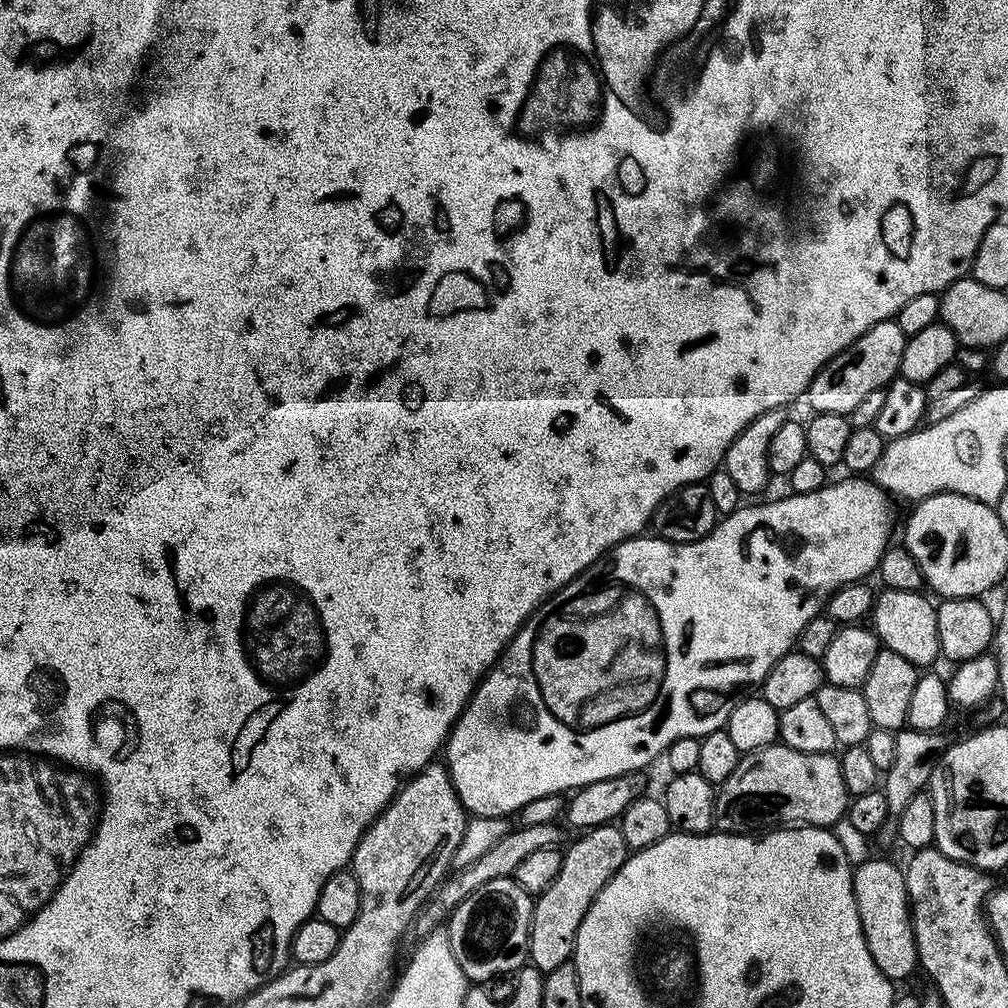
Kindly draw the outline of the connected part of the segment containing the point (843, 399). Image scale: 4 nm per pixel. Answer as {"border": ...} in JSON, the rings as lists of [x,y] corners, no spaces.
{"border":[[[895,319],[883,320],[866,330],[866,334],[859,336],[849,348],[826,361],[808,384],[806,401],[812,407],[811,411],[848,416],[876,391],[887,389],[900,376],[902,350],[907,341],[908,337],[902,334],[902,326],[898,326]]]}

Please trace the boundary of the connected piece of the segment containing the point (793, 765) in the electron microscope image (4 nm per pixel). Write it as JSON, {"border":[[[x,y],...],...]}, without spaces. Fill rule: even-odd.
{"border":[[[774,743],[753,752],[743,753],[737,762],[736,772],[730,774],[716,788],[716,822],[715,827],[721,833],[733,831],[732,820],[728,815],[732,812],[732,804],[745,800],[752,808],[761,808],[764,812],[773,812],[780,822],[792,826],[811,826],[813,828],[828,828],[845,819],[850,795],[846,782],[843,781],[840,760],[831,752],[826,754],[802,754],[802,750],[794,750],[782,743]]]}

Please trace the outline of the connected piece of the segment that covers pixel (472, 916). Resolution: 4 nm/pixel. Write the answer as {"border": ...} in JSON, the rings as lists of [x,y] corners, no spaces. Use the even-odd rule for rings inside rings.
{"border":[[[519,879],[486,882],[470,898],[466,898],[450,913],[446,927],[454,958],[462,966],[469,982],[488,982],[495,976],[515,974],[528,960],[528,939],[532,925],[533,897],[519,884]]]}

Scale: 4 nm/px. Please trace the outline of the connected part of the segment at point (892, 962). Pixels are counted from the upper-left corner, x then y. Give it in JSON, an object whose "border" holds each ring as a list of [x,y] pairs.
{"border":[[[869,858],[855,865],[852,873],[852,893],[858,906],[860,925],[870,950],[870,958],[882,970],[887,980],[899,982],[912,971],[917,971],[920,955],[916,949],[916,935],[912,929],[912,918],[908,902],[908,891],[904,873],[888,860]]]}

